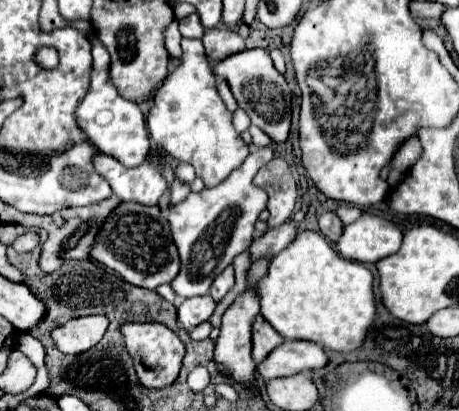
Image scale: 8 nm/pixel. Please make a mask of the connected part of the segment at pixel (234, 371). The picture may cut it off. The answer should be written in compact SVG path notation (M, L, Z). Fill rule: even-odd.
M258 259L250 265L250 271L248 271L248 289L238 295L234 299L234 303L226 309L224 317L222 317L222 327L220 327L220 337L216 341L216 351L214 351L214 359L216 359L216 365L222 373L234 377L236 381L252 387L252 389L258 389L258 381L256 381L256 375L254 375L254 359L252 359L252 323L256 319L256 315L260 313L260 295L256 293L256 283L268 273L268 263L270 259Z

